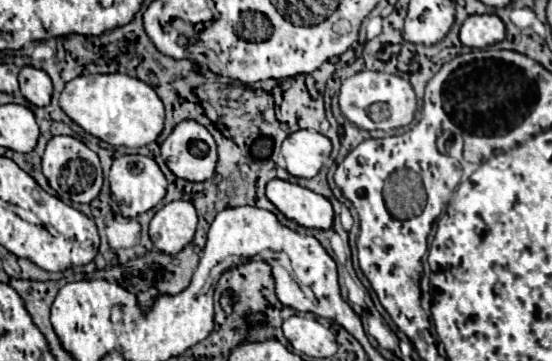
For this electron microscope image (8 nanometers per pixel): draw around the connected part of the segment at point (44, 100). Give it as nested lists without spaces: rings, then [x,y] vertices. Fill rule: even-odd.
[[[24,66],[20,70],[20,92],[22,96],[38,106],[38,108],[44,108],[50,104],[50,98],[52,98],[52,82],[50,82],[50,76],[42,70],[36,70],[32,66]]]

